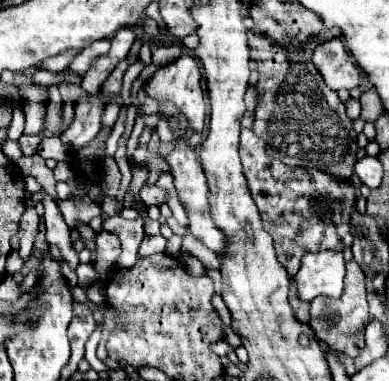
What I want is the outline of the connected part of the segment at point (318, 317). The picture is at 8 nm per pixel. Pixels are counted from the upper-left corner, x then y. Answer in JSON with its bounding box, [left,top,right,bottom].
[310,261,368,357]

